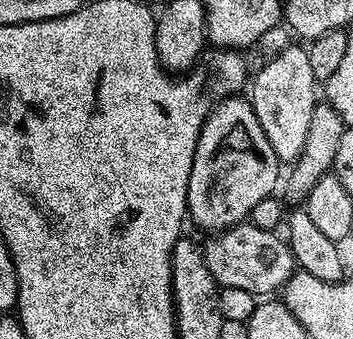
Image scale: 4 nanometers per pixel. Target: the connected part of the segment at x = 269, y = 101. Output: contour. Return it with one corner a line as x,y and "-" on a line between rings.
296,44
289,46
277,53
257,74
252,77
249,92
249,99
257,114
258,122
269,138
270,145
273,146
274,153
277,154
280,161
293,162
304,149
305,138
308,137
309,121
312,118
312,112
317,103
315,97
315,88
317,82
313,78
313,69
310,67
310,61
306,47

